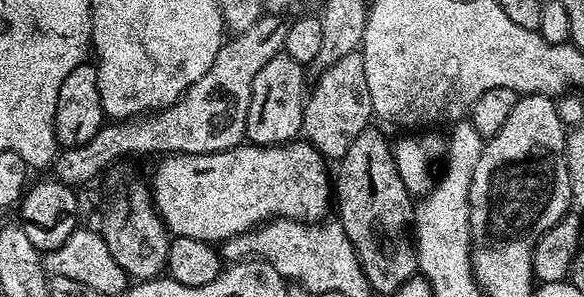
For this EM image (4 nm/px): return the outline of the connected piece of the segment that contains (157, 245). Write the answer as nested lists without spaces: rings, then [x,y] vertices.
[[[147,183],[122,185],[109,198],[98,231],[104,237],[114,261],[133,281],[157,279],[167,269],[170,233],[162,217],[156,213],[156,203]]]

